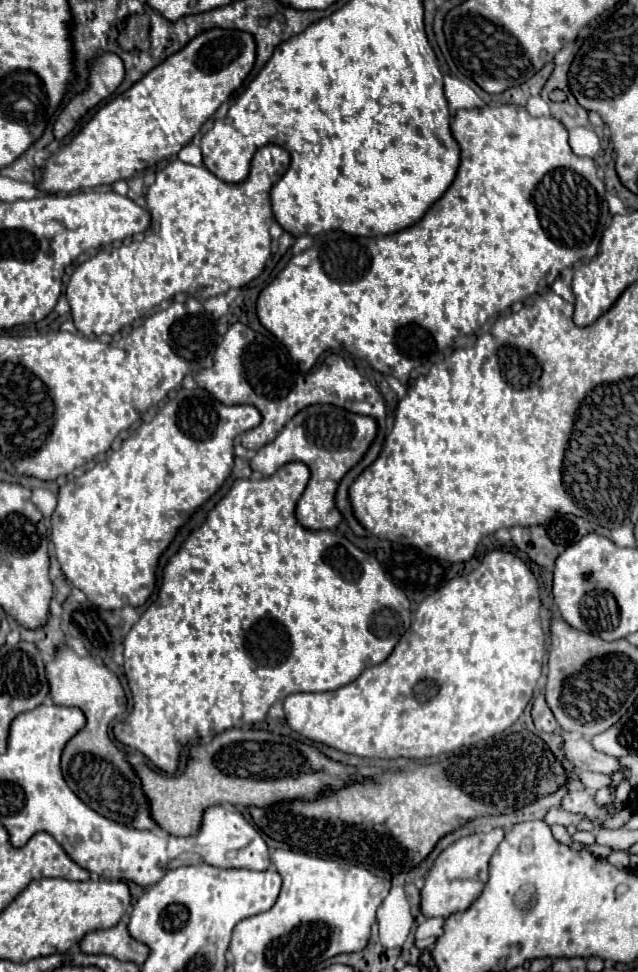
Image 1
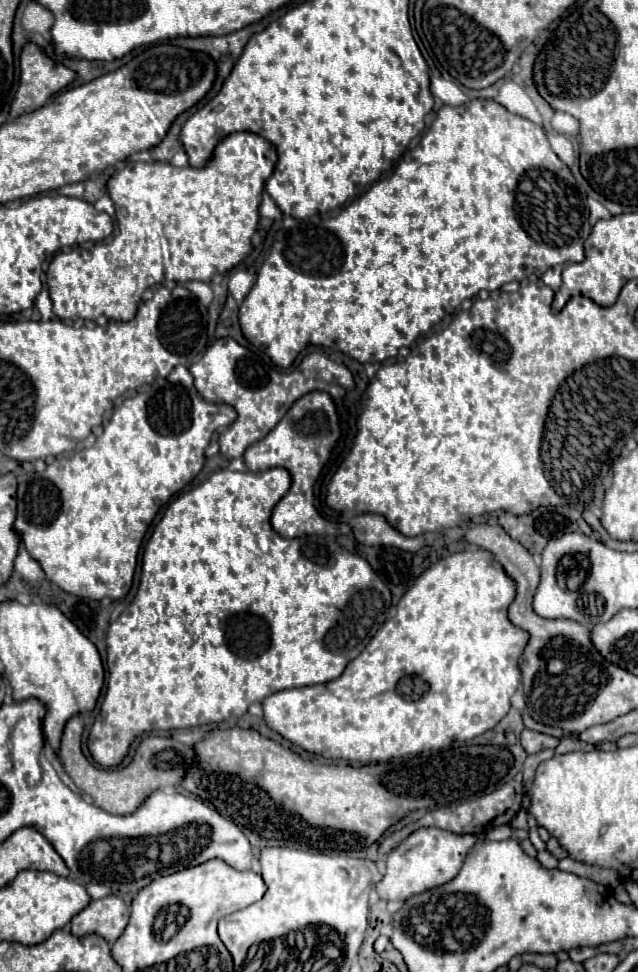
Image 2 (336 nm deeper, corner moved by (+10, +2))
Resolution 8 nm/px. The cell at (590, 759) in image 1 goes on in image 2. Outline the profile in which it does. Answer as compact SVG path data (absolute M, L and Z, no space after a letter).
M525 728L521 732L521 744L523 744L527 754L537 754L543 748L555 748L559 744L559 738L547 736L547 734L541 734L541 732L533 732L533 730Z

